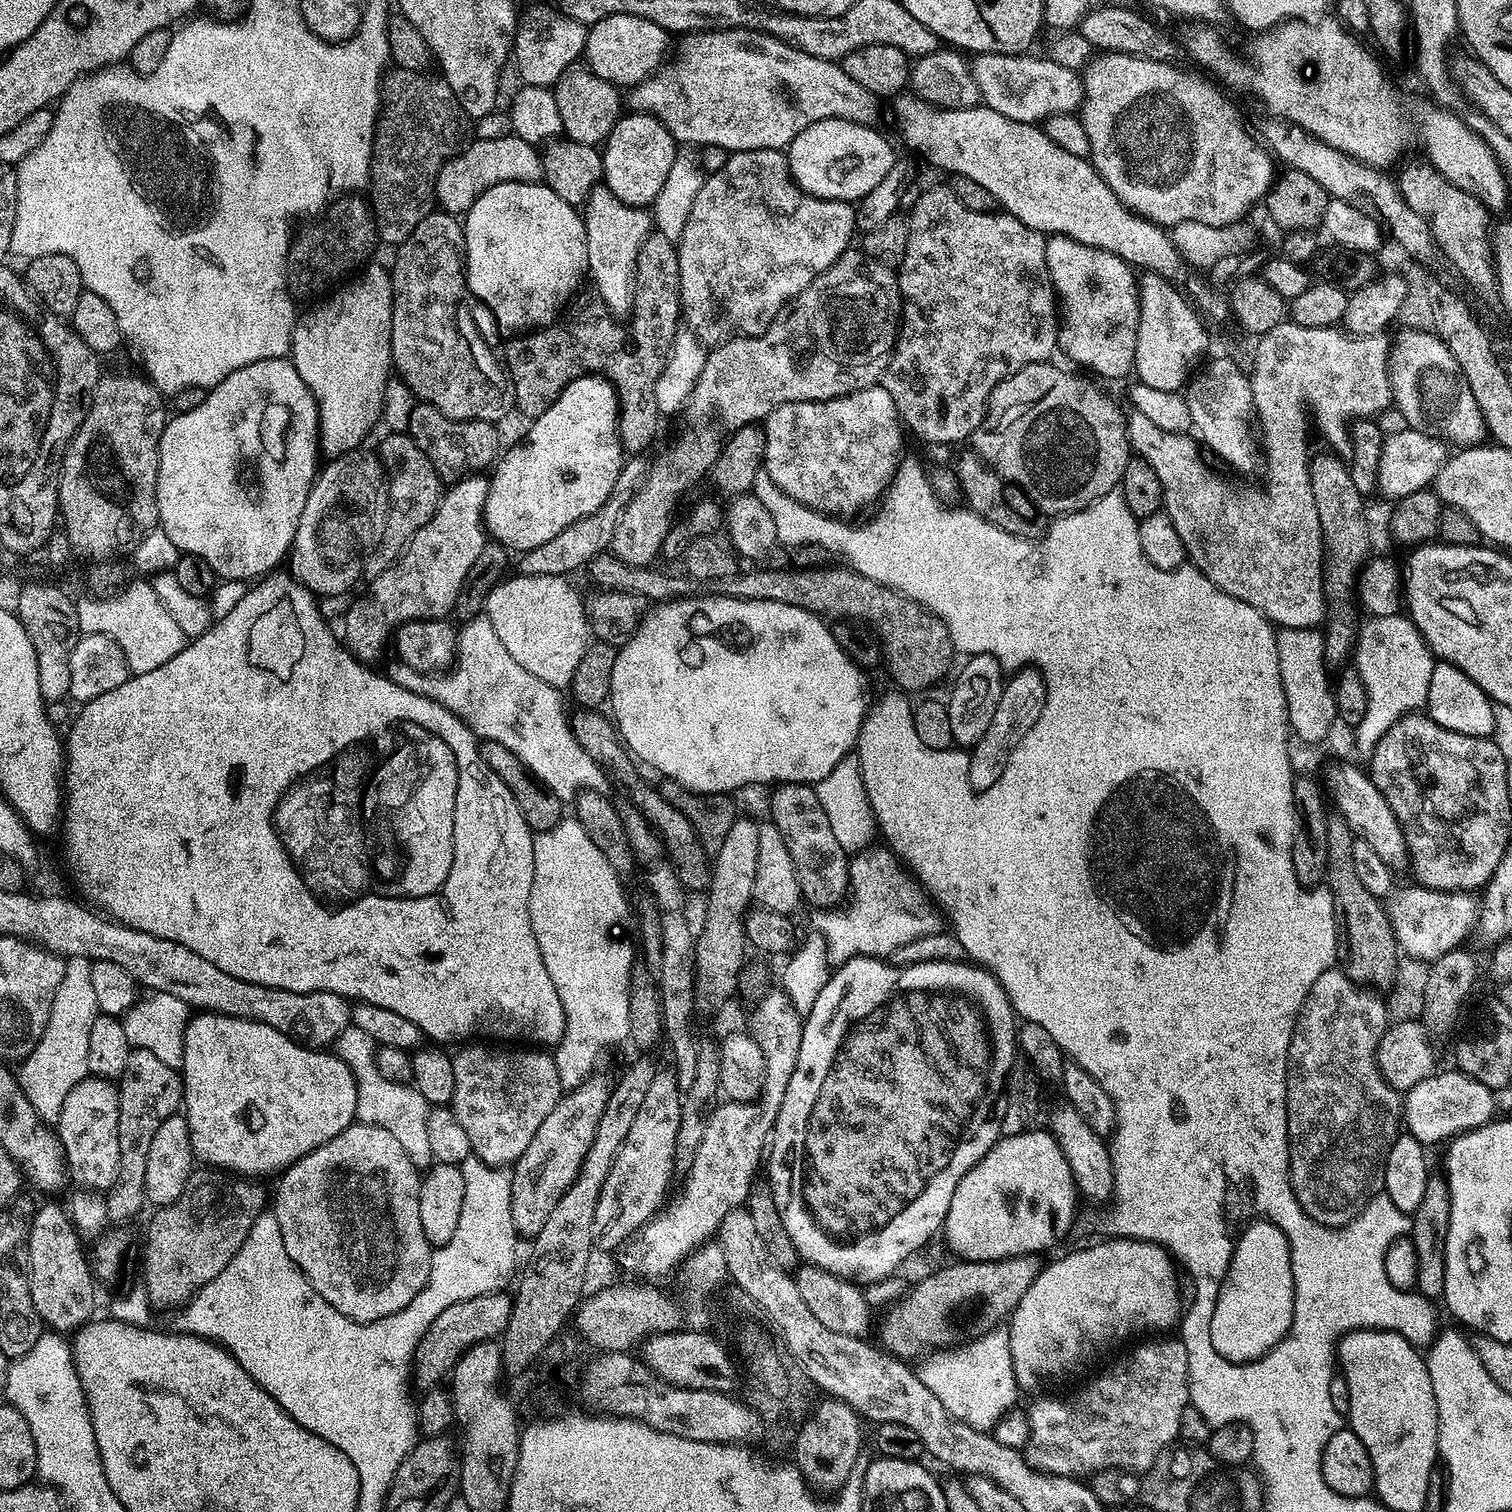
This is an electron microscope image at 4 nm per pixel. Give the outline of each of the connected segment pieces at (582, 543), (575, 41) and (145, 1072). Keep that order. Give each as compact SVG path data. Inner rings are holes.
M642 456L629 457L621 465L618 480L614 484L614 490L610 498L594 512L586 515L576 522L571 523L566 530L562 530L555 538L550 538L542 546L535 547L534 550L523 553L519 559L519 571L528 576L568 576L582 566L587 567L595 558L605 553L612 546L616 537L617 524L620 521L622 510L629 504L645 484L645 478L648 476L649 465L647 459Z
M536 4L519 13L516 39L512 46L516 72L524 84L547 88L555 85L556 79L566 66L577 63L583 57L588 28L582 22L570 18L559 7Z
M133 1048L126 1058L126 1070L118 1077L118 1174L107 1189L106 1214L113 1225L132 1220L146 1208L146 1157L158 1126L177 1115L184 1098L184 1082L177 1069L154 1058L150 1050Z

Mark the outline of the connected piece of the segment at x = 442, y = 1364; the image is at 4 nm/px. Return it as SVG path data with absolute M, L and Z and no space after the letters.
M507 1291L487 1292L478 1298L466 1298L462 1302L454 1302L454 1306L446 1306L434 1322L430 1322L430 1330L418 1342L414 1357L414 1380L421 1384L421 1389L435 1388L440 1380L451 1373L452 1368L460 1360L460 1355L476 1344L486 1340L503 1337L506 1326L510 1322L513 1297Z

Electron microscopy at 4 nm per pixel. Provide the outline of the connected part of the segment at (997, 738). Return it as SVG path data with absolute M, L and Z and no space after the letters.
M1025 666L1009 676L1012 677L1007 677L1004 689L1000 691L998 706L994 710L994 718L990 718L990 726L986 726L986 734L982 734L980 741L970 748L968 782L975 793L986 791L994 786L994 782L998 782L998 778L1002 778L1002 770L1006 770L1006 762L1016 749L1016 744L1022 742L1024 735L1042 714L1046 690L1039 672Z

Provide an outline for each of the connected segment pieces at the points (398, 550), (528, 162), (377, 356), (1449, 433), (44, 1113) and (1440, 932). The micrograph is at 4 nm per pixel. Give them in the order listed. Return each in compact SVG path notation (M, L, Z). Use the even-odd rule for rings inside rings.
M393 432L385 437L378 447L378 455L388 481L388 521L380 545L364 564L364 576L368 578L382 574L382 570L401 559L418 530L422 530L422 526L426 526L426 522L430 522L430 518L434 518L440 509L442 495L440 475L434 470L430 458L418 450L416 443L403 432Z
M515 134L493 140L473 139L442 166L436 179L435 203L449 214L466 214L478 197L494 186L502 182L535 184L543 174L544 162L537 145L526 142Z
M369 263L355 279L348 282L353 284L345 283L327 298L321 299L317 308L310 309L305 316L303 313L292 327L290 359L298 374L302 374L302 382L306 382L316 399L319 420L318 448L323 455L325 452L325 457L328 458L357 451L363 445L360 443L367 438L368 431L378 424L384 411L384 391L392 368L392 273L385 265L383 268L376 263Z
M1404 328L1395 337L1394 335L1390 340L1390 347L1388 349L1388 384L1392 387L1391 403L1394 405L1395 411L1400 413L1402 418L1406 418L1408 427L1421 432L1427 436L1433 436L1436 440L1444 441L1445 445L1459 446L1460 448L1470 448L1473 446L1480 446L1485 443L1486 429L1484 426L1484 419L1482 418L1482 410L1478 410L1478 402L1474 402L1474 393L1470 391L1470 386L1466 382L1466 378L1460 369L1460 363L1454 358L1454 354L1450 354L1450 350L1440 339L1436 337L1436 333L1431 330L1423 332L1420 328Z
M70 956L64 960L64 973L62 982L58 982L58 990L54 990L54 1006L50 1006L50 1022L46 1022L46 1030L34 1046L34 1050L19 1065L18 1079L22 1094L30 1098L30 1106L40 1115L41 1121L59 1121L62 1114L62 1102L66 1102L66 1094L78 1086L89 1075L88 1051L90 1050L90 1026L94 1026L94 1018L100 1012L98 1001L94 995L94 989L90 979L90 966L92 961L81 956Z
M1397 887L1386 900L1388 921L1392 923L1399 951L1416 960L1431 962L1461 947L1468 931L1477 925L1477 901L1472 901L1473 897L1466 892L1435 892L1432 888L1411 887Z

